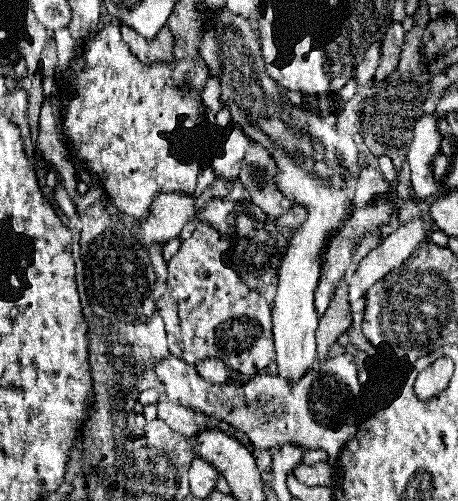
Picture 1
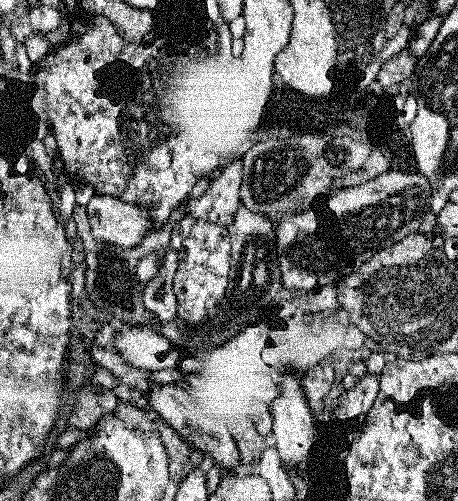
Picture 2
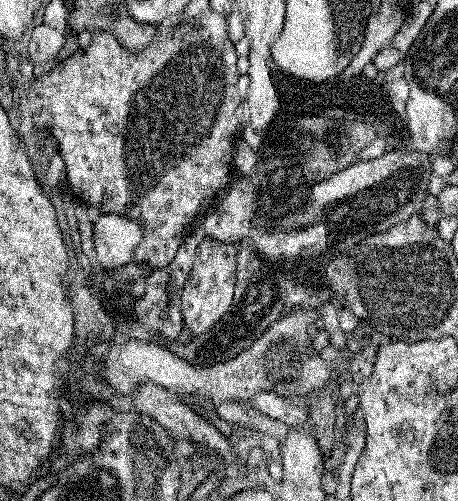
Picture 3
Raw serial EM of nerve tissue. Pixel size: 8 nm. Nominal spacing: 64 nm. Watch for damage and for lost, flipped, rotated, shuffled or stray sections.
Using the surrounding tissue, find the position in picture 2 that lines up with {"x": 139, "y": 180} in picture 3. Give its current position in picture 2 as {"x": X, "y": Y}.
{"x": 133, "y": 163}

